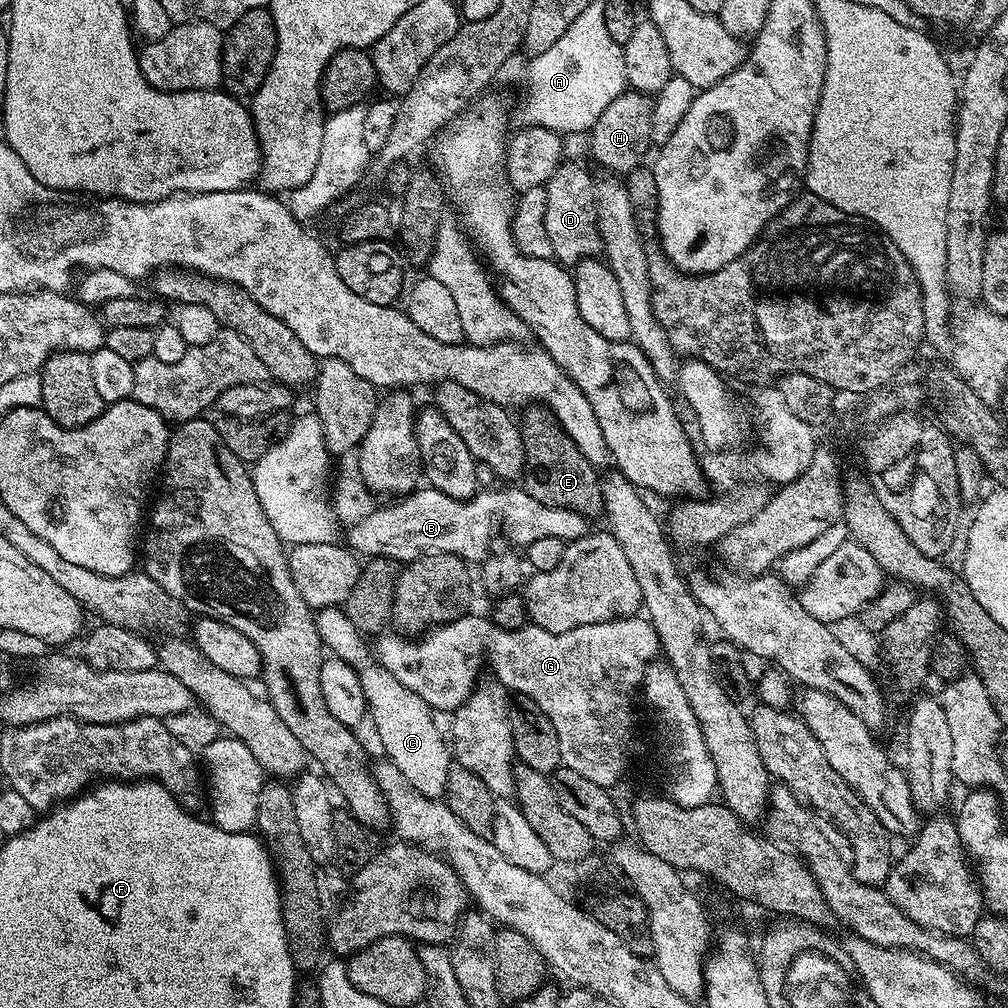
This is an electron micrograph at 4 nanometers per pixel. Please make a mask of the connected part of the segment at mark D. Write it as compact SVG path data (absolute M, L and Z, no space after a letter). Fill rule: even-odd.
M561 163L546 185L546 234L552 243L552 256L565 266L575 266L584 257L601 251L596 223L596 180L580 164Z

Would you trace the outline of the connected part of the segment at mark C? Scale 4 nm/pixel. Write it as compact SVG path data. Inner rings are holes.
M341 607L321 608L315 617L321 645L331 655L342 658L358 672L368 706L367 715L381 735L387 759L398 766L403 777L424 797L441 799L445 792L446 774L452 763L452 754L445 737L443 740L434 722L436 716L433 709L420 695L414 694L398 682L385 667L377 664L373 651L363 642L363 635L345 617Z

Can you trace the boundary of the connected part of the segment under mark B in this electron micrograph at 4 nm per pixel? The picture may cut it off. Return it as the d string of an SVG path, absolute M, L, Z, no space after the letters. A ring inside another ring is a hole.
M431 486L417 487L415 492L407 493L403 498L389 503L392 504L389 508L380 509L379 507L362 523L351 525L347 529L347 547L364 558L384 556L387 560L397 562L411 562L420 556L437 556L438 554L458 556L465 562L473 562L472 560L483 562L489 559L488 547L491 546L492 539L499 534L500 528L510 543L517 544L517 546L512 546L520 550L527 549L528 544L535 542L537 538L562 538L565 542L571 542L589 535L589 521L580 513L569 508L546 506L542 502L538 502L538 498L530 498L530 494L525 492L523 487L508 486L505 488L508 488L505 492L480 490L468 500L455 500Z

